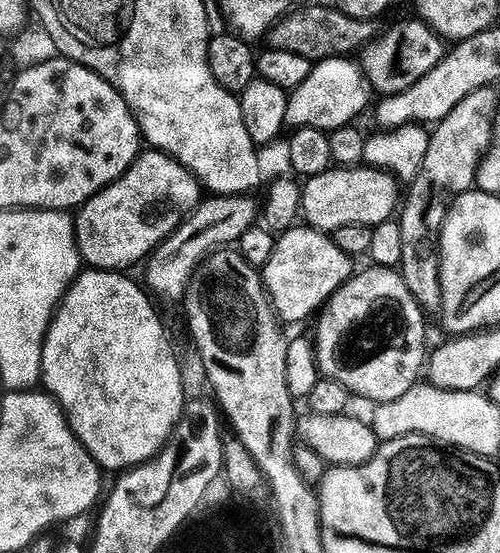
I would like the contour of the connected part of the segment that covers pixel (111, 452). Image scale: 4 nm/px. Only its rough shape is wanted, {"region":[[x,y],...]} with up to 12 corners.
{"region":[[84,269],[42,385],[104,472],[171,439],[189,395],[156,303]]}

